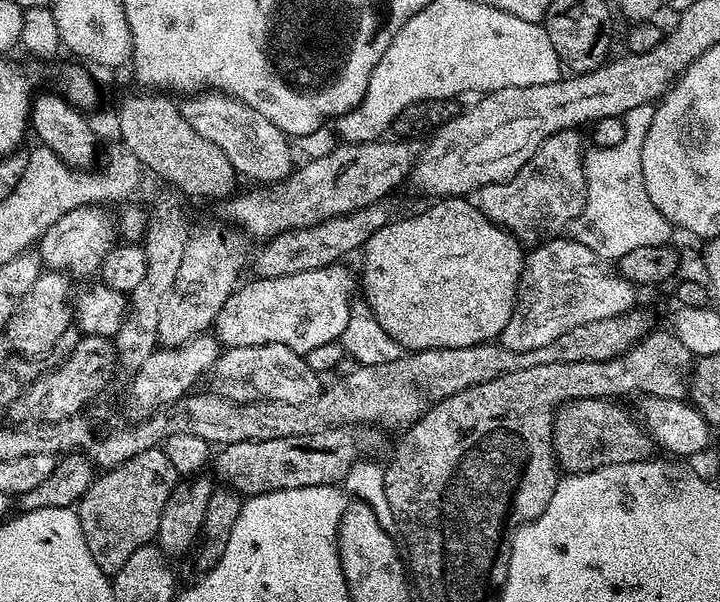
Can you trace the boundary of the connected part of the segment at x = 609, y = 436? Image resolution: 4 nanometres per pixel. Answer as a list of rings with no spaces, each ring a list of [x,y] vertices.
[[[591,396],[585,400],[570,400],[555,409],[552,421],[552,445],[556,451],[556,463],[565,473],[593,472],[611,464],[625,463],[629,458],[647,461],[651,457],[649,455],[652,448],[654,449],[652,437],[644,429],[643,423],[633,413],[632,417],[620,404],[623,403],[612,398]]]

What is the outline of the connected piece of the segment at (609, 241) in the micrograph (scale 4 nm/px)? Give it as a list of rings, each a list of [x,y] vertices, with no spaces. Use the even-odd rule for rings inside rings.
[[[647,104],[646,106],[634,106],[634,110],[630,110],[624,115],[624,137],[622,142],[618,142],[618,146],[610,146],[609,148],[589,147],[584,153],[584,177],[588,183],[588,193],[586,194],[586,202],[584,209],[580,211],[580,216],[574,222],[574,239],[582,242],[582,246],[590,246],[590,250],[594,250],[594,254],[601,256],[603,260],[609,262],[619,262],[623,256],[630,254],[630,250],[638,250],[638,246],[654,246],[655,244],[667,244],[670,237],[668,235],[674,232],[673,225],[669,224],[664,215],[654,206],[654,202],[650,202],[650,198],[646,194],[646,182],[642,178],[642,142],[646,142],[646,134],[650,134],[650,122],[656,113],[656,104]]]

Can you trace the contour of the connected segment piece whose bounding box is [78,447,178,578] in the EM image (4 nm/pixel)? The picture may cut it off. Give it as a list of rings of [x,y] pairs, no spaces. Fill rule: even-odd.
[[[163,447],[139,452],[134,458],[122,462],[117,468],[107,469],[103,474],[105,476],[97,475],[93,479],[87,494],[79,502],[78,511],[82,534],[86,534],[86,546],[90,546],[94,562],[98,562],[100,569],[112,578],[139,547],[146,547],[155,541],[156,531],[162,522],[162,506],[166,506],[166,498],[170,498],[178,474],[174,466],[170,466],[170,458],[166,458]]]

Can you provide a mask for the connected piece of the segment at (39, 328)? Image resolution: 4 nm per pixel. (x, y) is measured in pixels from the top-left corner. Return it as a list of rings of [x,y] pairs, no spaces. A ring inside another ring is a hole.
[[[41,271],[38,282],[34,282],[30,294],[22,298],[22,306],[18,306],[6,329],[11,351],[15,355],[41,358],[40,356],[46,355],[67,334],[68,327],[73,327],[71,303],[74,299],[74,287],[72,288],[71,283],[73,281],[65,273]]]

